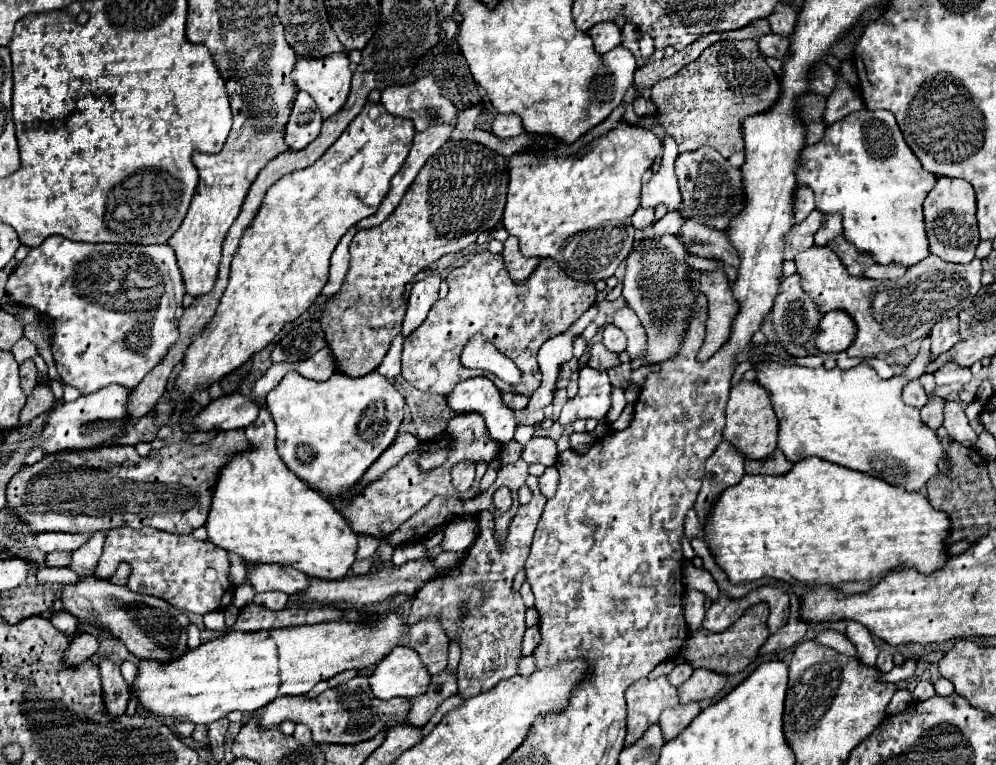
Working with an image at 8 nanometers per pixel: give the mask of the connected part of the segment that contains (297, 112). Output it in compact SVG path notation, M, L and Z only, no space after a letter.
M297 92L293 112L285 130L285 140L291 150L303 150L307 144L311 144L319 136L321 124L323 116L317 110L317 104L313 104L313 98L307 92Z

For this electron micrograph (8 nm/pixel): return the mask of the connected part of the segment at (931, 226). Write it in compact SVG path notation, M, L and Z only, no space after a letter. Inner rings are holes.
M937 178L935 188L925 198L923 212L925 212L925 224L927 224L931 254L939 256L945 262L969 264L975 258L975 248L979 244L973 186L967 180Z

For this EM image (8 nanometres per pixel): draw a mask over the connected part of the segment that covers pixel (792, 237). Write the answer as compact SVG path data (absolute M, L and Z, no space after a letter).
M813 210L807 220L803 220L801 224L795 224L787 236L783 238L783 244L785 244L785 254L783 254L783 260L793 260L793 256L801 250L807 250L813 246L813 236L817 232L817 228L821 226L821 220L823 220L823 212L819 210Z

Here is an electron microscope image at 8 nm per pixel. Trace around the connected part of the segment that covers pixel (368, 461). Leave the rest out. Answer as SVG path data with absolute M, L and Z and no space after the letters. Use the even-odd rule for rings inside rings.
M377 370L361 378L349 378L335 372L325 382L309 380L299 372L287 372L279 386L267 394L267 408L277 426L277 452L281 460L293 474L329 496L337 496L353 486L385 448L395 442L397 428L403 420L403 406L405 398Z

